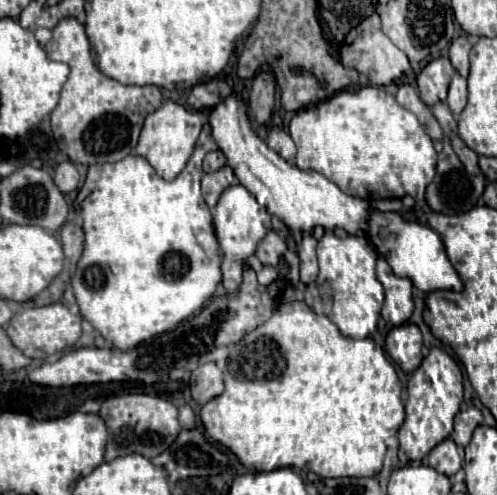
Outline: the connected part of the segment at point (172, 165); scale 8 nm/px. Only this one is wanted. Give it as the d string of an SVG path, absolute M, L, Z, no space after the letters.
M164 101L144 121L136 153L140 157L144 157L162 179L172 181L184 169L186 161L190 159L204 123L206 123L206 115L202 115L200 111L190 111L190 109L186 109L174 101Z

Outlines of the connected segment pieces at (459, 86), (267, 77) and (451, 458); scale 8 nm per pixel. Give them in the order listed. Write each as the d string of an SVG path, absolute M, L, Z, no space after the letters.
M456 73L452 77L450 89L448 89L448 107L458 117L462 113L462 109L466 107L466 103L468 103L468 85L466 85L466 79Z
M260 73L252 81L252 93L248 93L250 111L256 123L266 123L276 105L276 81L272 73Z
M444 439L444 443L436 445L430 455L428 455L428 463L432 469L444 473L446 477L454 477L460 467L462 467L462 459L460 459L460 453L458 453L458 447L452 439Z

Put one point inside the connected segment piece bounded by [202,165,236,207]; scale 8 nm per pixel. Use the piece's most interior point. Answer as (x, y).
(213, 184)

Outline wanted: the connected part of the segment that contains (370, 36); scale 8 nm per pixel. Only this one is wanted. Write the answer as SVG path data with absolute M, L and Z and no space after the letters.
M372 13L368 19L364 19L358 27L354 27L346 35L344 45L340 49L340 61L342 61L344 67L356 69L360 75L366 75L370 79L370 83L378 85L378 87L390 85L404 71L410 69L408 57L382 33L382 29L380 29L380 15L378 13Z

